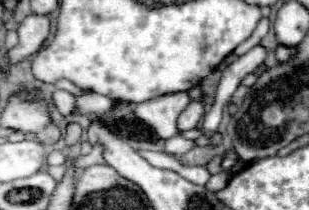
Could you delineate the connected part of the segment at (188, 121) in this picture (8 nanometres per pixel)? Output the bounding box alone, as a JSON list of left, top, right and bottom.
[179,96,205,132]

